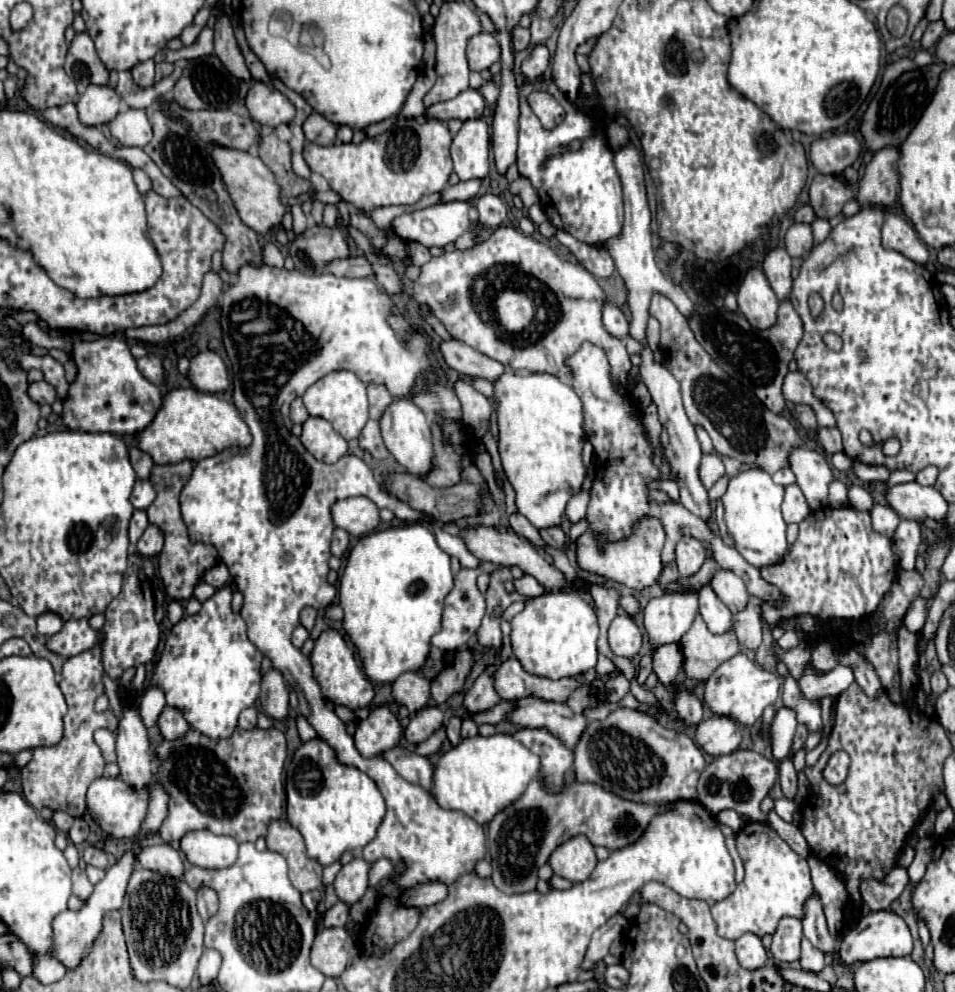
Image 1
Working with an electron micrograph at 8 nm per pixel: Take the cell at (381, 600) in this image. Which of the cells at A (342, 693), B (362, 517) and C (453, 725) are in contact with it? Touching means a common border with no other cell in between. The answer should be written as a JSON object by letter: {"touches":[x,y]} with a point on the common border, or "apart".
{"A":{"touches":[356,656]},"B":{"touches":[368,533]},"C":"apart"}

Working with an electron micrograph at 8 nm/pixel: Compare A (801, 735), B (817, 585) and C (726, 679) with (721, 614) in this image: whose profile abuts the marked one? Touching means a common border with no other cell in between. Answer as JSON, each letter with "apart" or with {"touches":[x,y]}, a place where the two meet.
{"A":"apart","B":"apart","C":"apart"}

